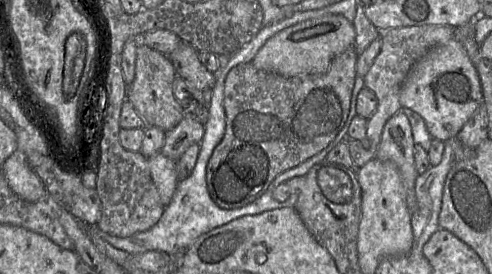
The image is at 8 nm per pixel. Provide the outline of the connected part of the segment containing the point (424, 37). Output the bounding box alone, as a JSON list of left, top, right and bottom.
[346,25,454,167]

